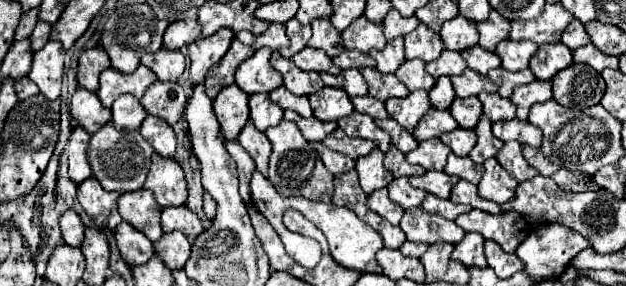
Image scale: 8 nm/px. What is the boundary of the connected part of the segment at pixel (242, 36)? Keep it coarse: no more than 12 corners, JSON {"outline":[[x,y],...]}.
{"outline":[[271,23],[261,35],[237,33],[243,45],[253,49],[281,49],[289,45],[285,27]]}

